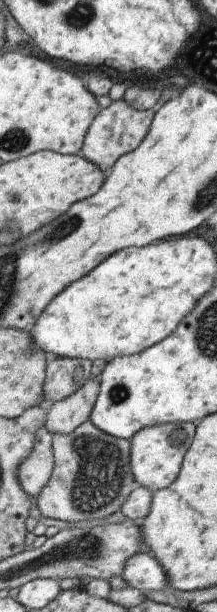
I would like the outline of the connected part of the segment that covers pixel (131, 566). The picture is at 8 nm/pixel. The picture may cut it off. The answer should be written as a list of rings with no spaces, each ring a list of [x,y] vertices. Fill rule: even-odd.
[[[137,552],[121,570],[120,577],[130,588],[142,592],[164,590],[167,587],[167,576],[162,565],[146,553]]]

